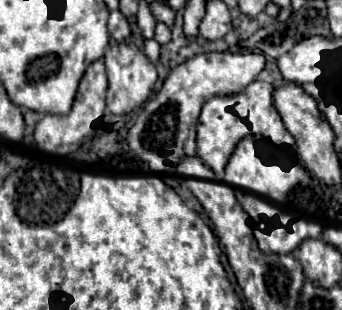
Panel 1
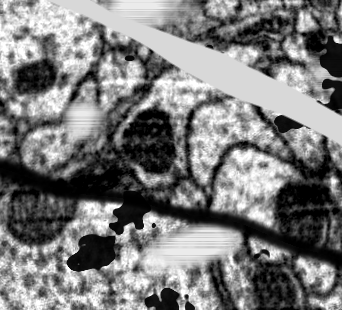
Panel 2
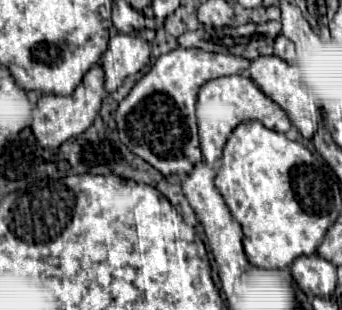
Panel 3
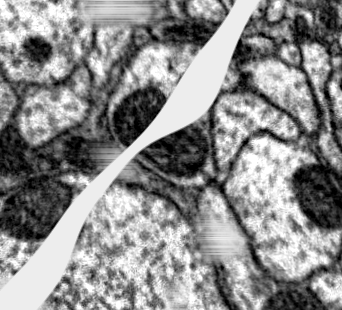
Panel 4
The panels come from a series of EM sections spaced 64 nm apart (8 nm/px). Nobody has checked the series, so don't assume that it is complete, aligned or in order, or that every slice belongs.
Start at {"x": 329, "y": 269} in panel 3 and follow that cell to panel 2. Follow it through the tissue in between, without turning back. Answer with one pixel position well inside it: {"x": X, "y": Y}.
{"x": 318, "y": 274}

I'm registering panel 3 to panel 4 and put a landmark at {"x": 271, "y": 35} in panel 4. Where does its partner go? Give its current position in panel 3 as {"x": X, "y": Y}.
{"x": 263, "y": 29}

